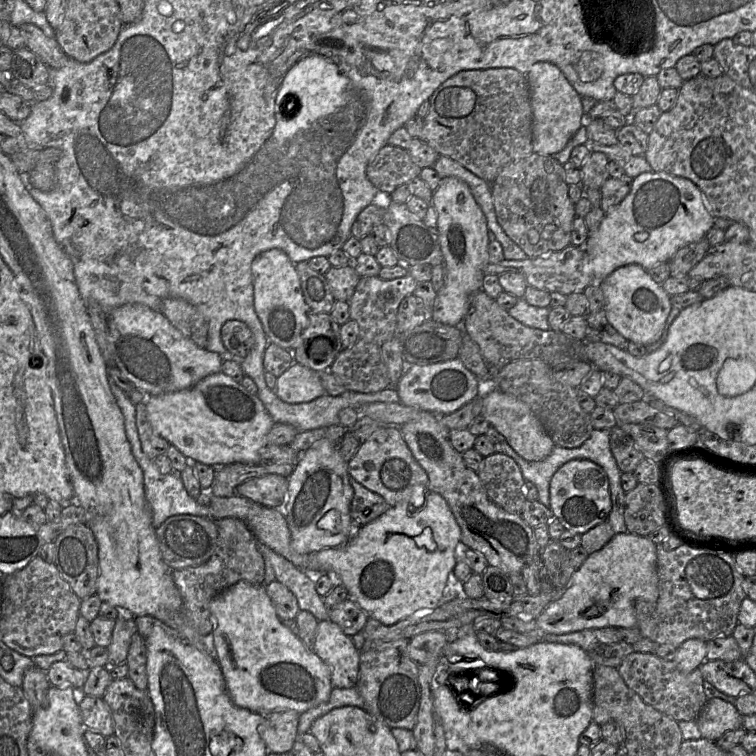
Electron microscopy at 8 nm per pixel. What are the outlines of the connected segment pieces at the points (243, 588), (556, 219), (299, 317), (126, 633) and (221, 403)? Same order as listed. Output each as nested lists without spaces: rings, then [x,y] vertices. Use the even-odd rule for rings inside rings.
[[[240,580],[210,603],[210,644],[235,706],[263,715],[294,710],[299,714],[329,700],[328,666],[284,626],[264,584]]]
[[[533,152],[505,166],[490,184],[498,223],[529,258],[561,251],[571,244],[575,204],[568,194],[564,167],[552,155]]]
[[[280,249],[259,254],[252,263],[254,306],[270,342],[293,351],[301,343],[303,331],[309,323],[308,309],[295,264]]]
[[[123,610],[122,615],[116,619],[112,640],[107,647],[108,661],[105,666],[108,668],[126,663],[132,637],[138,633],[135,618],[131,614],[129,610]]]
[[[222,372],[209,375],[199,381],[193,387],[175,392],[164,393],[155,396],[146,396],[144,401],[147,419],[153,430],[162,438],[167,440],[171,445],[175,446],[182,454],[184,454],[191,462],[201,462],[210,466],[213,465],[229,465],[233,463],[257,464],[260,461],[260,450],[267,446],[267,434],[275,424],[263,403],[257,395],[248,392],[241,383],[237,383],[231,377]]]

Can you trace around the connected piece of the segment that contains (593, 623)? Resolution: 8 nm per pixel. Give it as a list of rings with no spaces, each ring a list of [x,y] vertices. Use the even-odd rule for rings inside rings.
[[[630,532],[614,535],[604,547],[589,555],[585,562],[575,570],[567,586],[554,597],[553,601],[536,619],[538,631],[561,635],[604,627],[637,627],[635,603],[638,600],[656,602],[659,597],[656,549],[656,544],[645,536]]]

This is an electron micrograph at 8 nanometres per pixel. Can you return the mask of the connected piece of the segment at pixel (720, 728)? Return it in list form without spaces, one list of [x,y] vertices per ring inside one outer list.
[[[721,698],[707,700],[696,722],[702,737],[713,742],[725,732],[742,727],[740,712]]]

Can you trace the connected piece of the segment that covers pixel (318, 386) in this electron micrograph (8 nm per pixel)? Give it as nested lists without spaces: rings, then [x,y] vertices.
[[[294,361],[287,371],[277,377],[275,394],[286,403],[299,404],[310,402],[326,392],[318,372]]]

